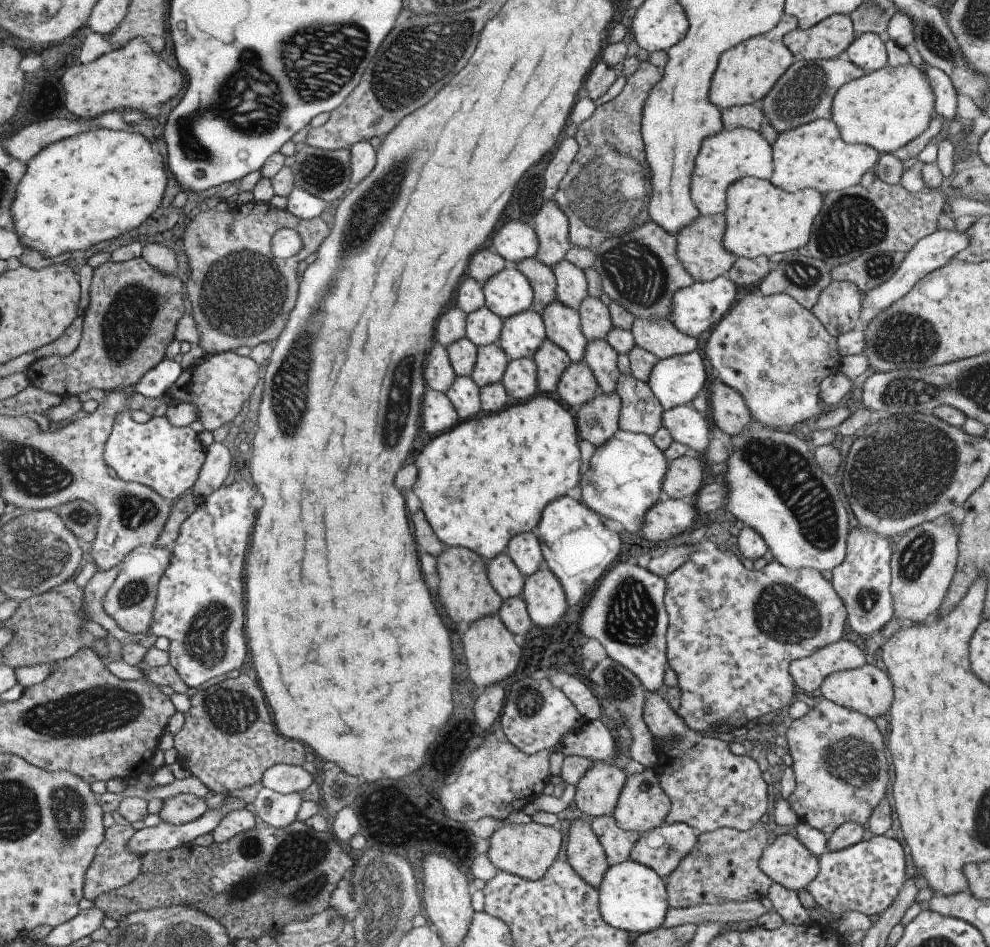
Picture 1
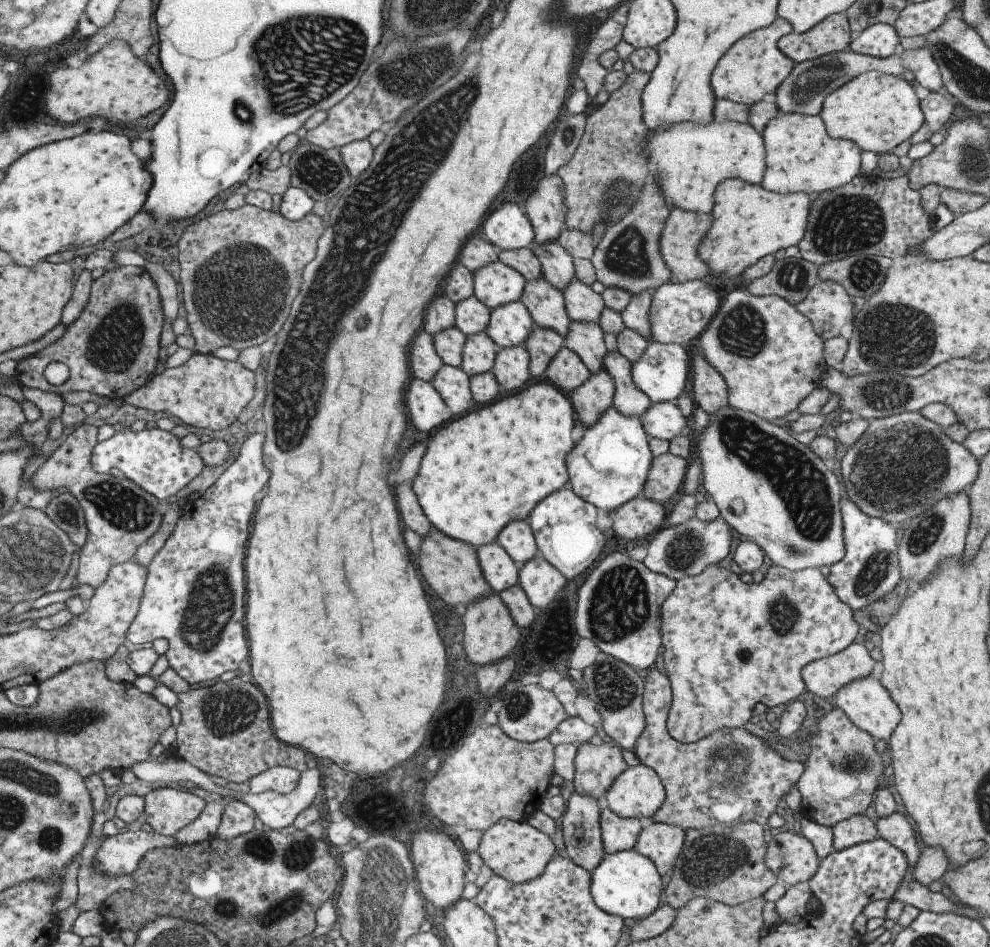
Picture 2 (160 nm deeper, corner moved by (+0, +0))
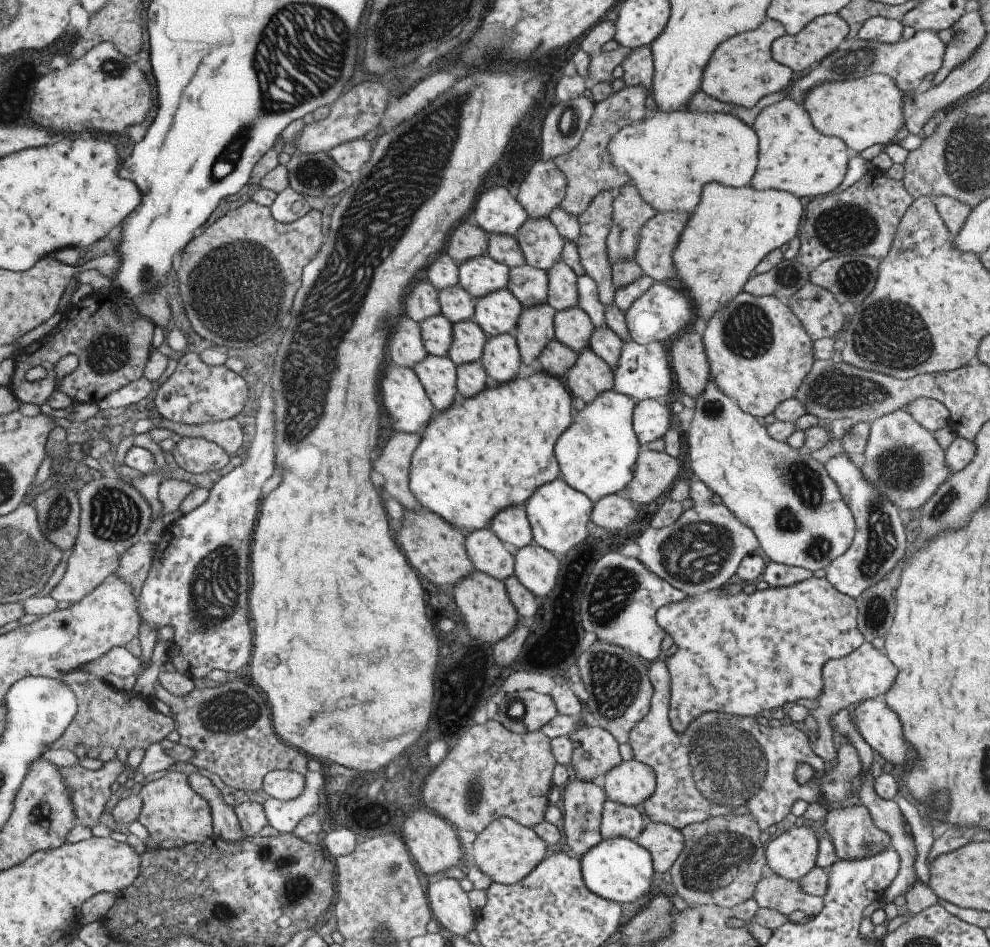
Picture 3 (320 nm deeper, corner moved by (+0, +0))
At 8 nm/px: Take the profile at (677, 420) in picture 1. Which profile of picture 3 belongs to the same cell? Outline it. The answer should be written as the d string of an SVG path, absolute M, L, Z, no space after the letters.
M656 399L635 402L632 412L632 428L641 448L644 448L649 442L663 437L665 432L669 430L669 419L673 418L669 413L671 412L668 412L667 408L663 404L659 404Z

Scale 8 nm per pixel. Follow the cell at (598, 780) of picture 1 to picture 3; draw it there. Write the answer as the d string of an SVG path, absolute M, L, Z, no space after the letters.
M581 724L568 738L573 746L569 765L577 780L600 783L605 772L622 762L618 743L599 726Z

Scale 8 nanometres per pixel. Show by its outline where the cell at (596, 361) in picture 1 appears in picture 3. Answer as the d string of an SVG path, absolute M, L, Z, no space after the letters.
M577 306L554 312L554 339L561 342L563 346L569 348L576 355L583 348L589 347L589 338L591 338L593 330L595 328L591 324L591 320Z

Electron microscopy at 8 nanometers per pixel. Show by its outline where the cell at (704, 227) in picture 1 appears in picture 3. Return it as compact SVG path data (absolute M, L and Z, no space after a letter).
M657 211L652 218L649 218L641 230L639 230L639 242L637 242L637 250L635 250L634 262L639 266L642 275L649 276L655 281L665 281L675 276L675 268L673 268L673 248L685 228L689 220L689 214L675 213L673 211Z

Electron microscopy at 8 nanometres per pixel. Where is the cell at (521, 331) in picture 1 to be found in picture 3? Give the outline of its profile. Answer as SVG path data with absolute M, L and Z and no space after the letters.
M507 288L495 290L487 296L475 299L474 302L472 322L481 328L487 338L513 333L522 307Z

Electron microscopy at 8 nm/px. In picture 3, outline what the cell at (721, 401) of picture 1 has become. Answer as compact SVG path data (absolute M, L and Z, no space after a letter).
M695 332L681 334L669 348L669 360L681 393L697 398L710 377L701 336Z

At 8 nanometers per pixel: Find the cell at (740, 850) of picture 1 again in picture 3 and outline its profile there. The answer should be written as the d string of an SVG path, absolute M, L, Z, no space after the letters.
M751 814L725 815L725 818L714 816L705 822L689 824L680 832L684 840L683 849L669 868L670 882L677 896L693 905L711 904L721 908L735 908L753 898L757 882L761 882L766 873L766 860L759 842L761 831Z

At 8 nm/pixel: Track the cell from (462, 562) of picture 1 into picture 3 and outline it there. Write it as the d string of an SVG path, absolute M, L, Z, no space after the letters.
M403 510L403 518L397 530L397 542L407 558L407 562L411 564L411 568L421 574L423 578L427 578L431 584L435 584L437 588L441 588L443 592L450 590L465 576L469 576L471 572L475 572L473 564L469 561L465 553L464 534L456 528L451 528L447 522L441 520L441 516L425 510Z

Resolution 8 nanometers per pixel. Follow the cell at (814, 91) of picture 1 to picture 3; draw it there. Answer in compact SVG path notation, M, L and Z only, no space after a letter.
M935 30L915 31L909 40L901 38L895 44L879 44L879 42L869 41L855 42L855 46L859 46L861 50L836 50L819 60L817 67L789 86L789 91L786 93L787 98L791 98L795 104L801 104L801 100L805 98L805 92L809 94L809 90L817 84L843 82L843 80L862 78L871 74L883 74L893 78L901 93L907 94L915 91L927 74L935 74L941 68L943 52L945 52L945 47L937 37Z

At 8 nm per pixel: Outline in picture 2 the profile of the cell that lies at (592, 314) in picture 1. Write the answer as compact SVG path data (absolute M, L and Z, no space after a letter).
M571 280L563 292L565 312L573 322L593 322L598 324L599 316L603 312L602 298L597 295L590 286L586 286L579 280Z

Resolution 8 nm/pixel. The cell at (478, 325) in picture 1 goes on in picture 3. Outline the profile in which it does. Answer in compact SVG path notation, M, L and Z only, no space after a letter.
M458 285L439 290L437 300L439 300L441 315L449 323L457 324L457 322L472 320L473 310L475 310L475 299Z

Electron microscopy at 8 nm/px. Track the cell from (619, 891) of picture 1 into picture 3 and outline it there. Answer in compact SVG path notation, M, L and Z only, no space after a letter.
M627 838L601 840L579 859L581 877L585 888L595 896L615 904L636 902L641 895L652 892L653 866L649 852Z

